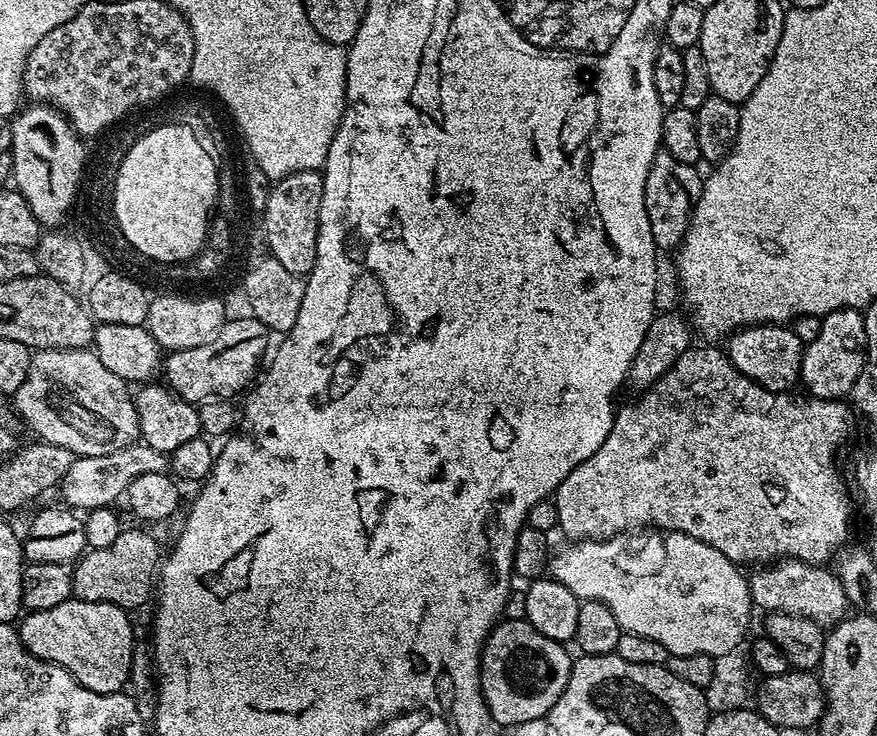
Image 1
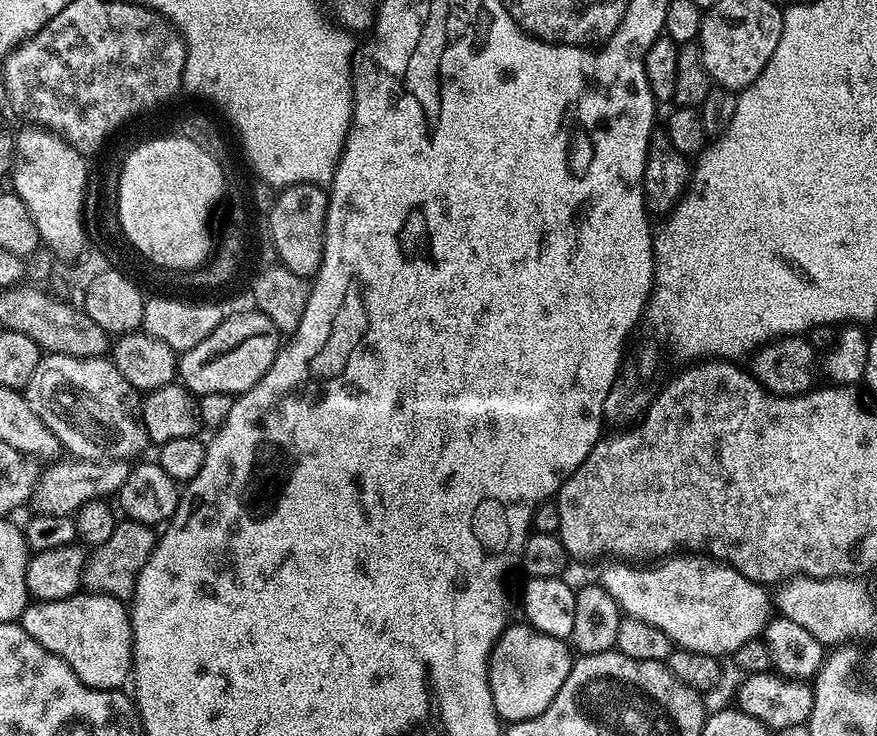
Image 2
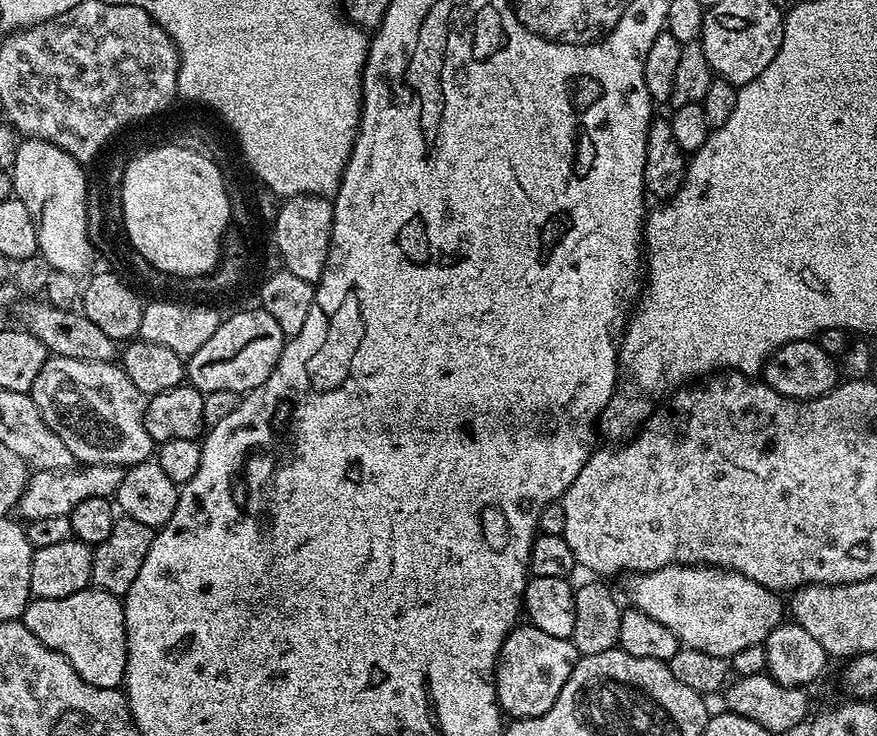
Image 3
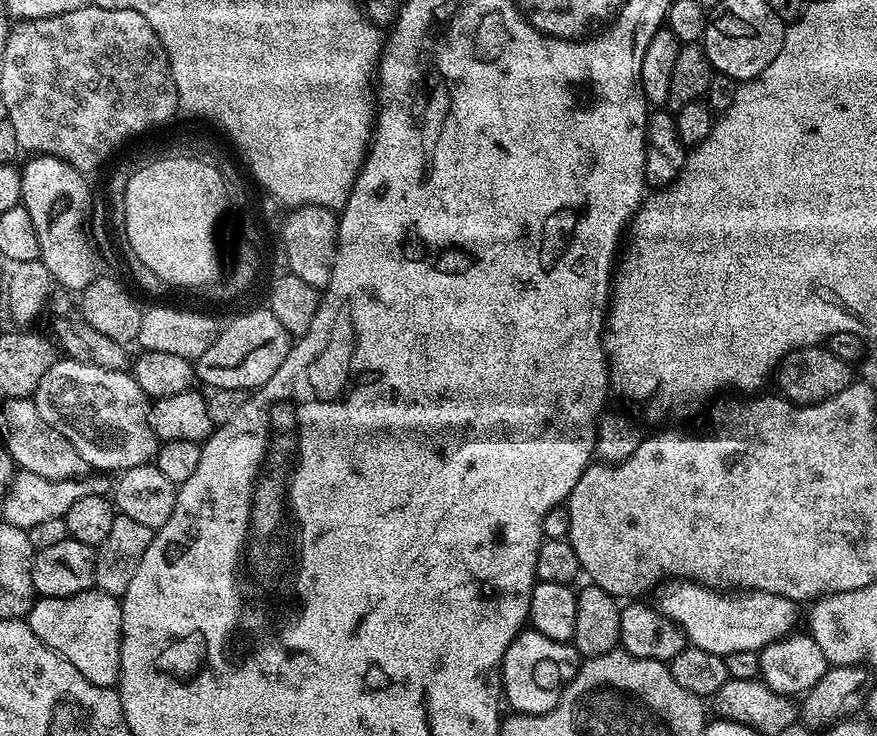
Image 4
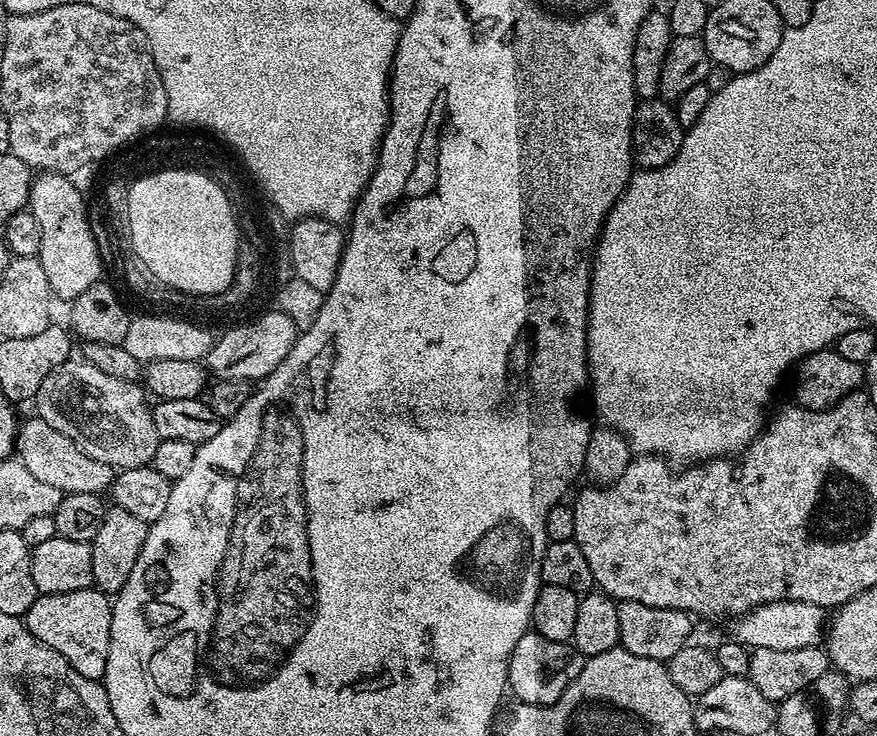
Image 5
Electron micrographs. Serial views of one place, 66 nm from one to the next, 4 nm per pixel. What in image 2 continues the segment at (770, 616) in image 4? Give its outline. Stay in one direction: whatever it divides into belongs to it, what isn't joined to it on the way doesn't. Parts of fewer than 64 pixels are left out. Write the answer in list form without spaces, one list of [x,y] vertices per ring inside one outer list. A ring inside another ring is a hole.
[[[672,554],[657,568],[631,568],[628,562],[612,562],[601,570],[598,583],[618,602],[621,613],[633,620],[641,620],[656,626],[672,640],[676,648],[694,650],[698,654],[710,654],[717,658],[731,657],[750,638],[760,636],[767,626],[770,613],[770,596],[765,585],[755,584],[726,562],[713,560],[707,554]]]

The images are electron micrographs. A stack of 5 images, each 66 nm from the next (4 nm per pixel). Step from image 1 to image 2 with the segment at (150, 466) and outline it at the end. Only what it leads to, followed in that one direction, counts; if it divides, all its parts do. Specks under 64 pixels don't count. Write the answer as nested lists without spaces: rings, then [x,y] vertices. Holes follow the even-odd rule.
[[[60,458],[48,467],[41,473],[40,481],[36,484],[35,503],[40,503],[41,513],[50,516],[72,516],[82,506],[86,506],[86,502],[115,497],[126,482],[130,464],[127,459],[90,461]]]

